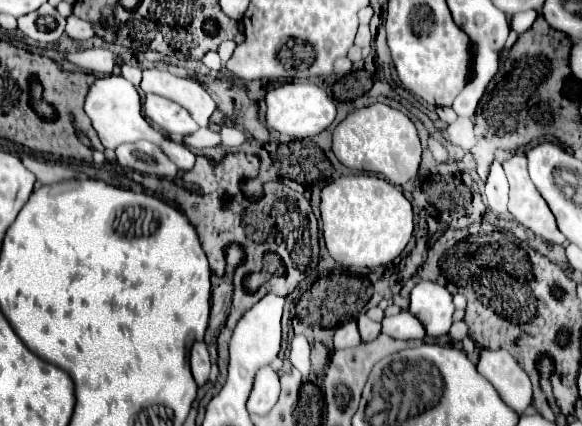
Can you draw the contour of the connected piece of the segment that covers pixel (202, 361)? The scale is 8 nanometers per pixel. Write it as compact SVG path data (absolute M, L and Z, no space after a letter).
M193 343L191 347L191 371L193 371L193 377L197 381L199 387L203 387L209 379L209 371L211 371L211 361L209 361L209 351L205 347L205 343Z

